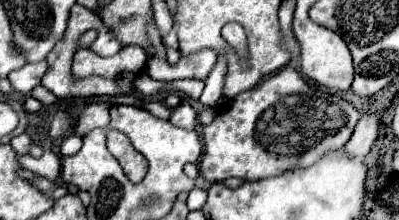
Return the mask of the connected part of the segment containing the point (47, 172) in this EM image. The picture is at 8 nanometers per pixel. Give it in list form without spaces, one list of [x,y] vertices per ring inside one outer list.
[[[44,150],[44,156],[42,158],[34,158],[34,156],[18,156],[20,164],[26,168],[26,170],[32,170],[44,178],[48,178],[50,182],[58,182],[60,175],[60,158],[52,152],[52,150]]]

